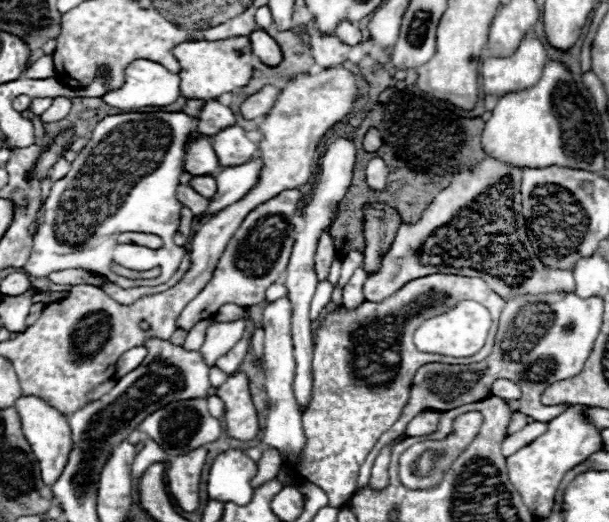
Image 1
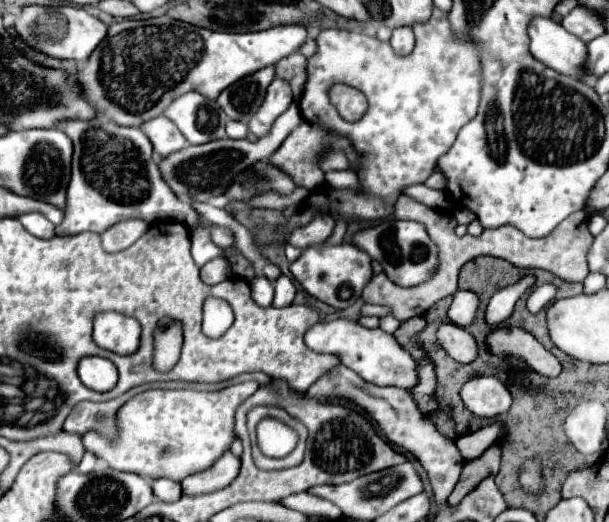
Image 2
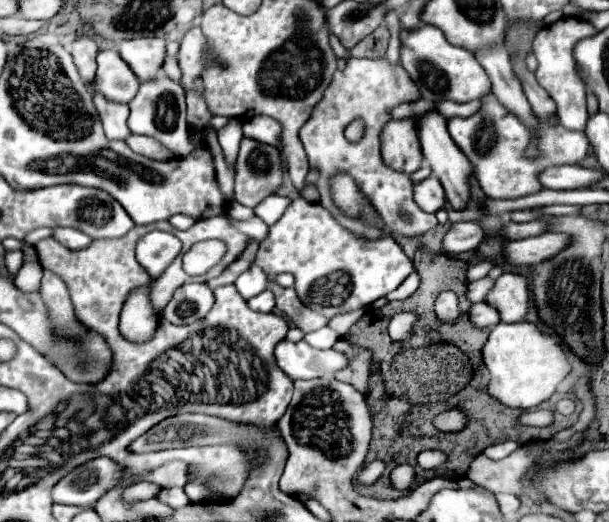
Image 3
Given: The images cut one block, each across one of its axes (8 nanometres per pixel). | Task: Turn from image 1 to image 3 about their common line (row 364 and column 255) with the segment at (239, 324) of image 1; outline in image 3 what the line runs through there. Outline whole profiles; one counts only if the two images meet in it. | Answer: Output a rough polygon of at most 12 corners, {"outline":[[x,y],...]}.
{"outline":[[274,194],[254,208],[268,226],[278,222],[292,202]]}

